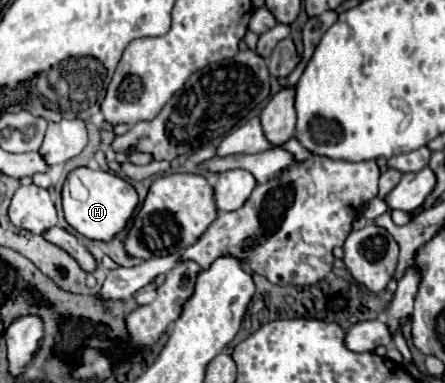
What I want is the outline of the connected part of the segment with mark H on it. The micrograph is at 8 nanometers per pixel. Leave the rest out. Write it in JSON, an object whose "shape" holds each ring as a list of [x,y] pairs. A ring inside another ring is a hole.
{"shape":[[[77,167],[67,175],[63,183],[61,199],[63,199],[63,211],[67,223],[81,235],[101,241],[109,241],[113,239],[115,233],[125,229],[131,213],[137,207],[137,193],[127,181],[123,181],[115,173],[101,169],[95,171],[89,167]]]}

